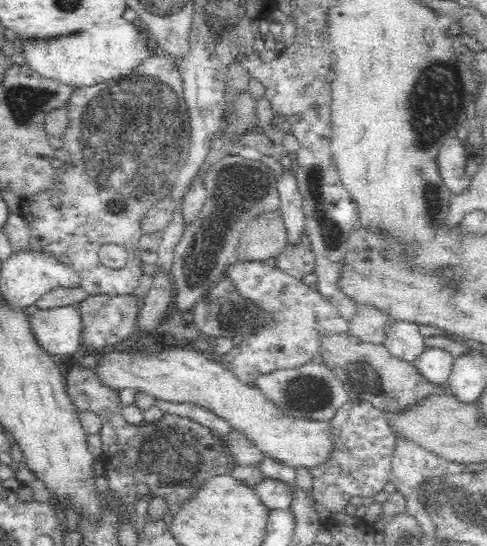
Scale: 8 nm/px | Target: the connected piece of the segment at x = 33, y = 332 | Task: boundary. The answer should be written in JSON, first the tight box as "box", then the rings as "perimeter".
{"box":[27,306,79,358],"perimeter":[[[75,306],[56,309],[38,309],[34,314],[27,315],[29,336],[50,358],[52,356],[71,356],[79,348],[79,313]]]}

